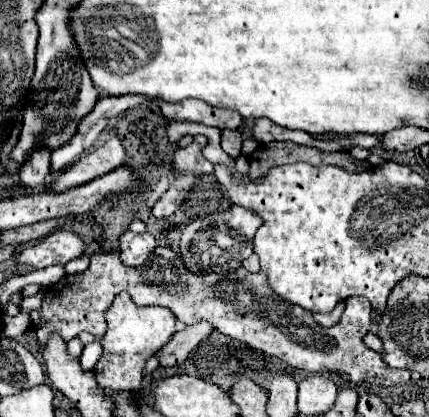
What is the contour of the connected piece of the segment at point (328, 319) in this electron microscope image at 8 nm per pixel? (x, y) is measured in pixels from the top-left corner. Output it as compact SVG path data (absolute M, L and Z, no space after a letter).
M344 302L336 304L336 308L334 308L332 312L328 312L328 314L314 314L314 320L316 320L320 326L334 326L334 324L340 320L342 312L344 312Z

